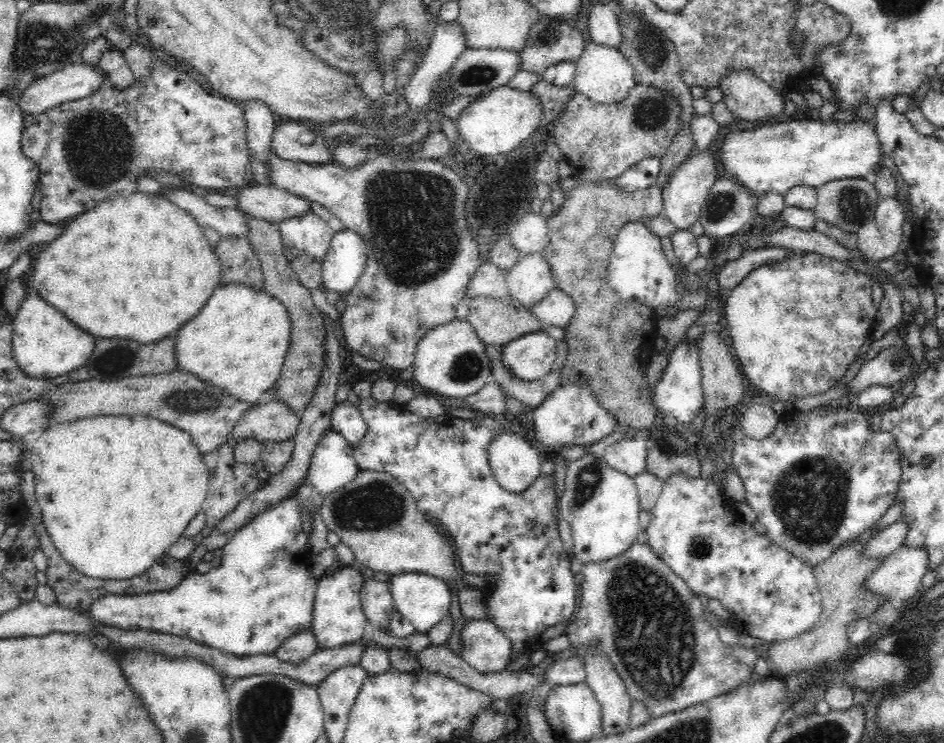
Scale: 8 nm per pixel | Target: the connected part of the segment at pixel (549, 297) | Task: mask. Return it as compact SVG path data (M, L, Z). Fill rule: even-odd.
M552 289L540 302L529 306L530 314L534 315L543 328L547 326L566 327L574 316L574 303L560 289Z

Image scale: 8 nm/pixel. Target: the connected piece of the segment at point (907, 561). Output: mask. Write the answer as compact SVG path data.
M901 546L866 578L867 593L885 600L904 602L921 591L921 580L928 574L927 556L919 548Z

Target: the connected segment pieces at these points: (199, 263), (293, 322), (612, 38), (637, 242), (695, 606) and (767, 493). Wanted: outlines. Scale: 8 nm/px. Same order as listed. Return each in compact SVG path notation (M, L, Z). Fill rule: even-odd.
M138 192L134 194L114 195L113 198L106 199L105 202L98 203L98 206L86 211L76 218L69 220L65 226L65 232L56 238L36 260L36 266L29 271L29 275L33 278L32 292L40 292L40 296L56 306L56 310L60 310L70 322L76 322L76 326L80 326L80 330L84 330L86 334L92 336L102 336L102 338L130 338L134 342L140 344L150 344L164 340L168 334L177 332L185 323L194 319L200 310L208 303L208 298L212 296L212 292L220 286L221 282L221 266L219 258L215 255L215 251L209 246L208 240L202 233L202 226L190 214L176 207L162 194L150 194L146 192Z
M249 218L251 234L249 242L258 255L264 275L264 291L272 298L279 299L288 312L290 336L285 361L280 378L274 384L275 398L283 402L290 410L301 413L312 398L312 389L316 386L323 365L324 327L320 311L314 305L310 290L300 284L296 271L288 262L279 227L263 220Z
M594 4L590 9L588 20L591 40L610 48L622 46L622 29L616 14L602 4Z
M628 222L617 232L612 254L607 264L607 286L623 302L637 301L648 306L655 315L660 309L670 309L678 304L681 295L678 293L675 267L670 264L661 248L661 238L655 236L644 225Z
M638 541L634 542L624 554L617 555L616 558L606 559L604 562L588 562L590 566L586 566L584 569L584 577L582 578L582 592L580 592L580 608L576 612L576 620L571 622L570 630L565 633L568 642L569 649L572 651L572 656L578 656L584 660L591 651L594 651L594 655L606 656L612 669L616 671L616 675L620 677L626 693L630 696L632 701L640 702L650 717L650 720L665 716L666 714L676 713L677 711L686 710L690 706L698 706L712 700L712 698L729 694L730 691L734 691L737 687L740 687L742 683L747 682L752 676L752 670L746 665L740 664L733 654L733 647L727 645L720 639L718 633L718 627L711 624L706 619L706 611L702 606L702 601L698 598L696 593L693 593L688 587L687 583L682 578L676 576L665 562L662 562L660 558L652 552L651 547L648 544L640 544Z
M832 409L834 412L826 410L826 416L818 414L816 420L796 416L796 434L782 434L784 428L780 428L768 438L744 440L742 446L733 449L733 468L745 488L747 504L766 528L764 535L811 567L844 544L864 537L864 532L893 504L902 472L899 450L891 434L866 426L860 412Z

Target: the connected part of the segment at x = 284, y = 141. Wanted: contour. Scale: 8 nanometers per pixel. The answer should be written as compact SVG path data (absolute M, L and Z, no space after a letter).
M279 120L271 136L271 149L280 160L328 163L330 153L316 128L306 123Z

